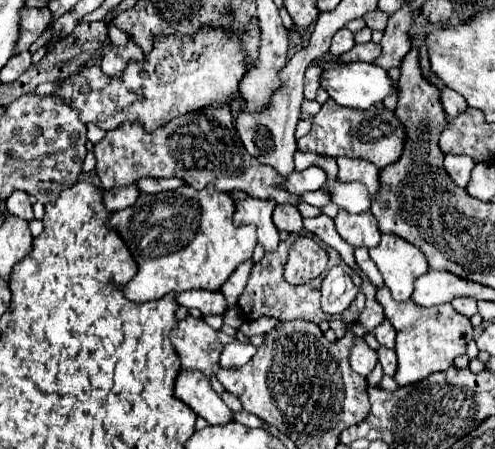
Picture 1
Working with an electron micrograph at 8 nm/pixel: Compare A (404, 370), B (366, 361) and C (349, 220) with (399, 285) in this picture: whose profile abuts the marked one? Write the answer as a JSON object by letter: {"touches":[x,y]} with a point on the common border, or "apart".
{"A":{"touches":[392,295]},"B":"apart","C":{"touches":[377,244]}}

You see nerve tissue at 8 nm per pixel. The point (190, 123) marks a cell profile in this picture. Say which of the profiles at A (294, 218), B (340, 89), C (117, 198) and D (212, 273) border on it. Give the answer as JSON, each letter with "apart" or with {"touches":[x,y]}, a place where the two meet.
{"A":{"touches":[288,203]},"B":"apart","C":{"touches":[119,186]},"D":{"touches":[206,187]}}

